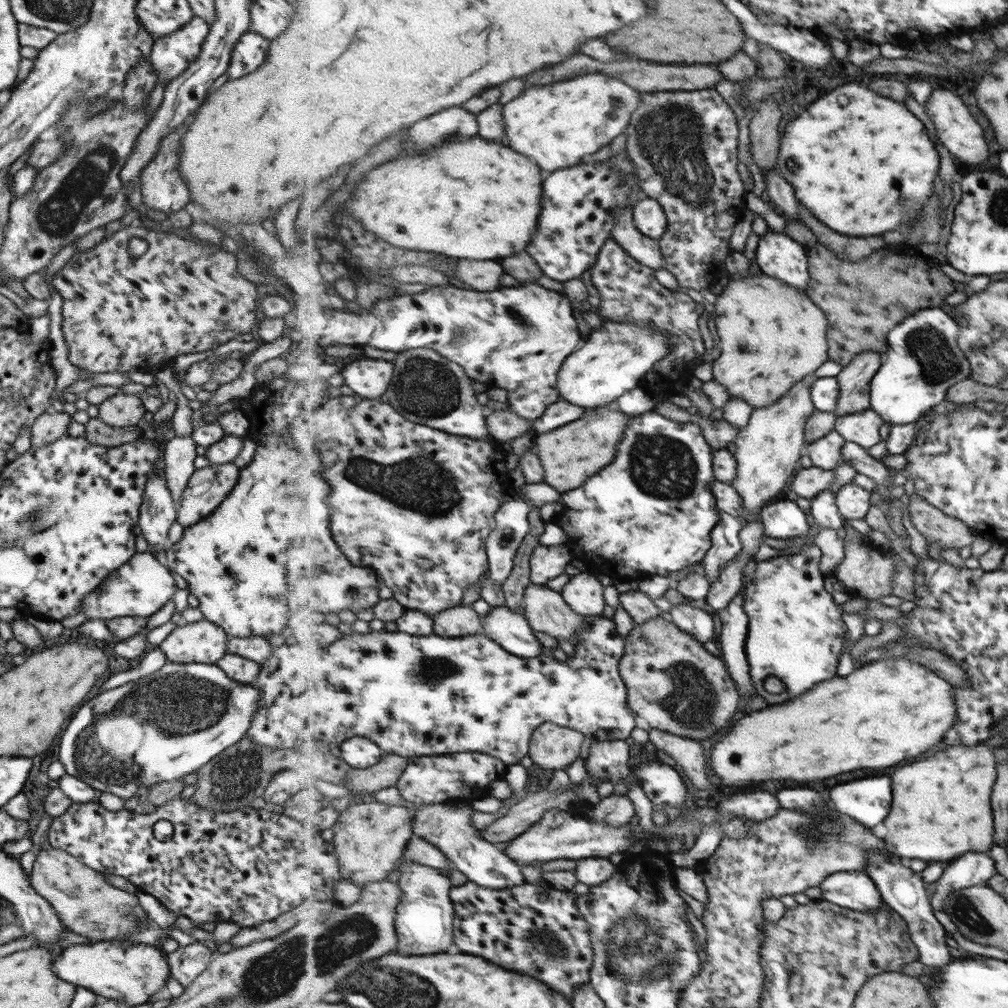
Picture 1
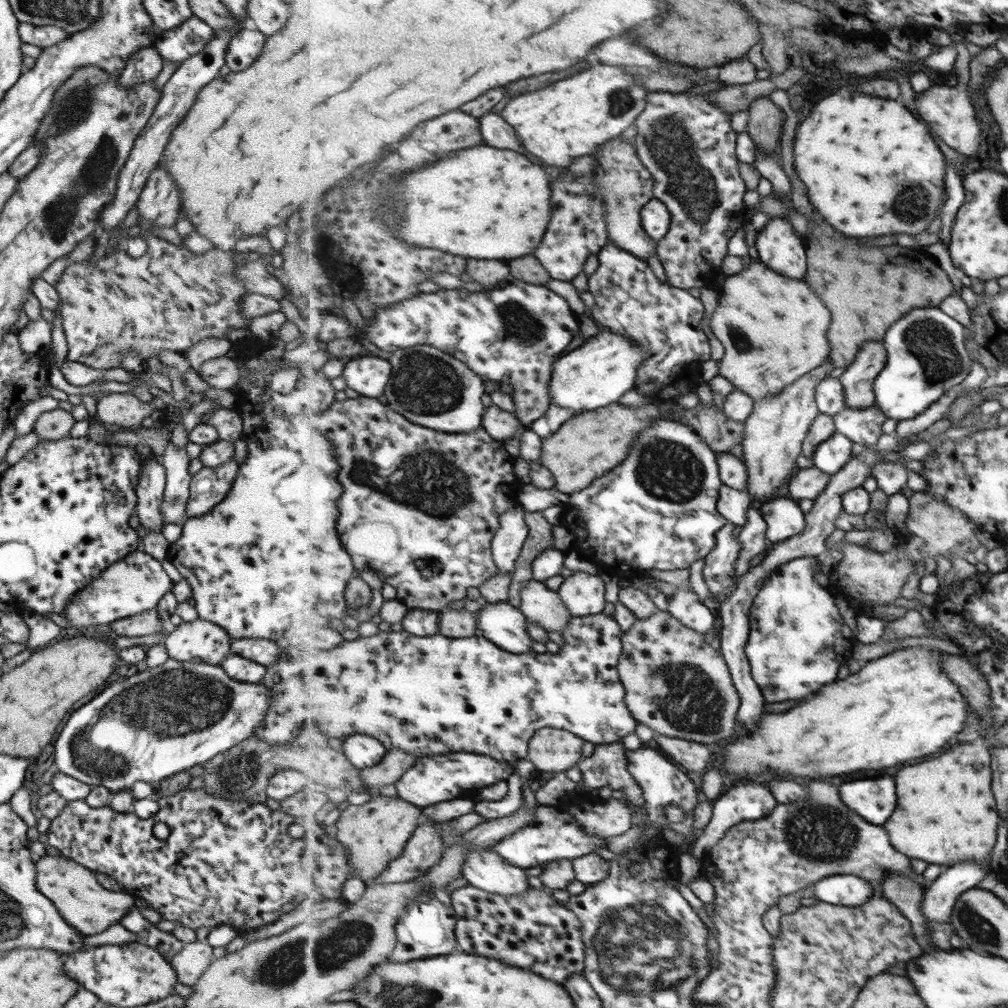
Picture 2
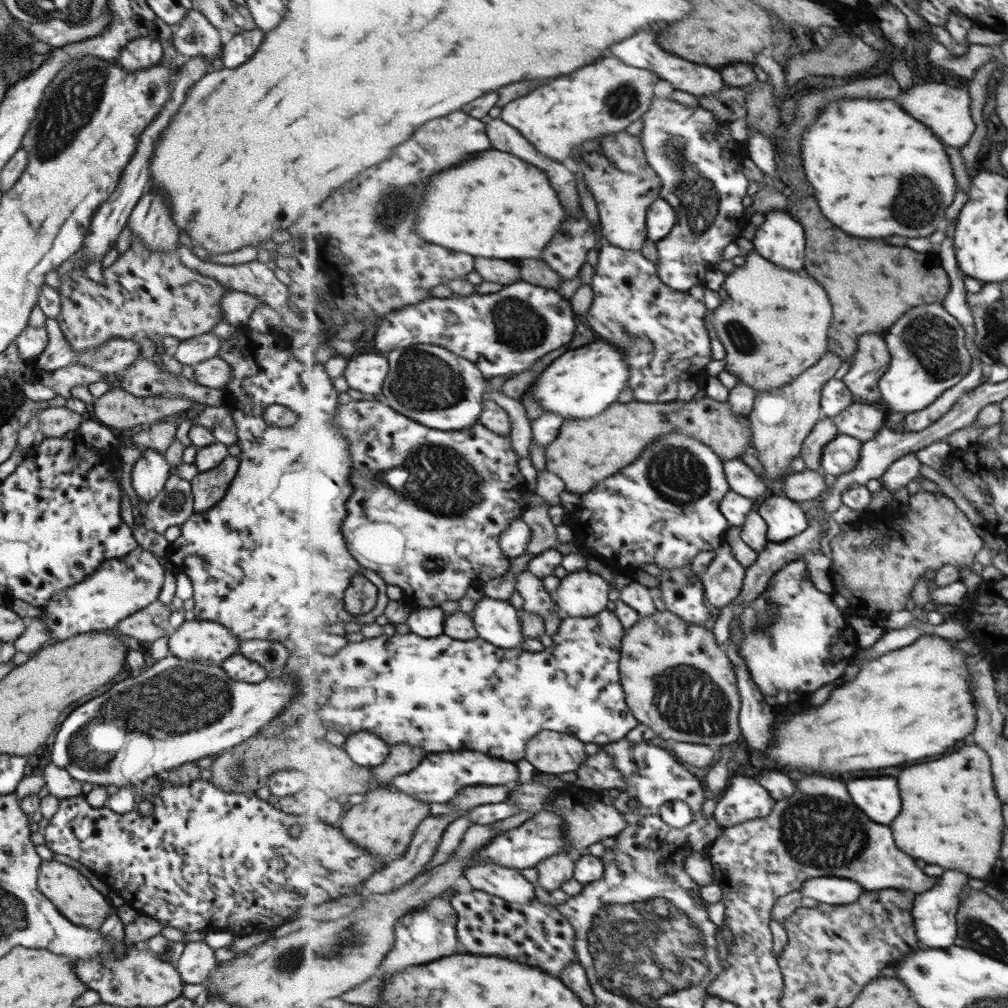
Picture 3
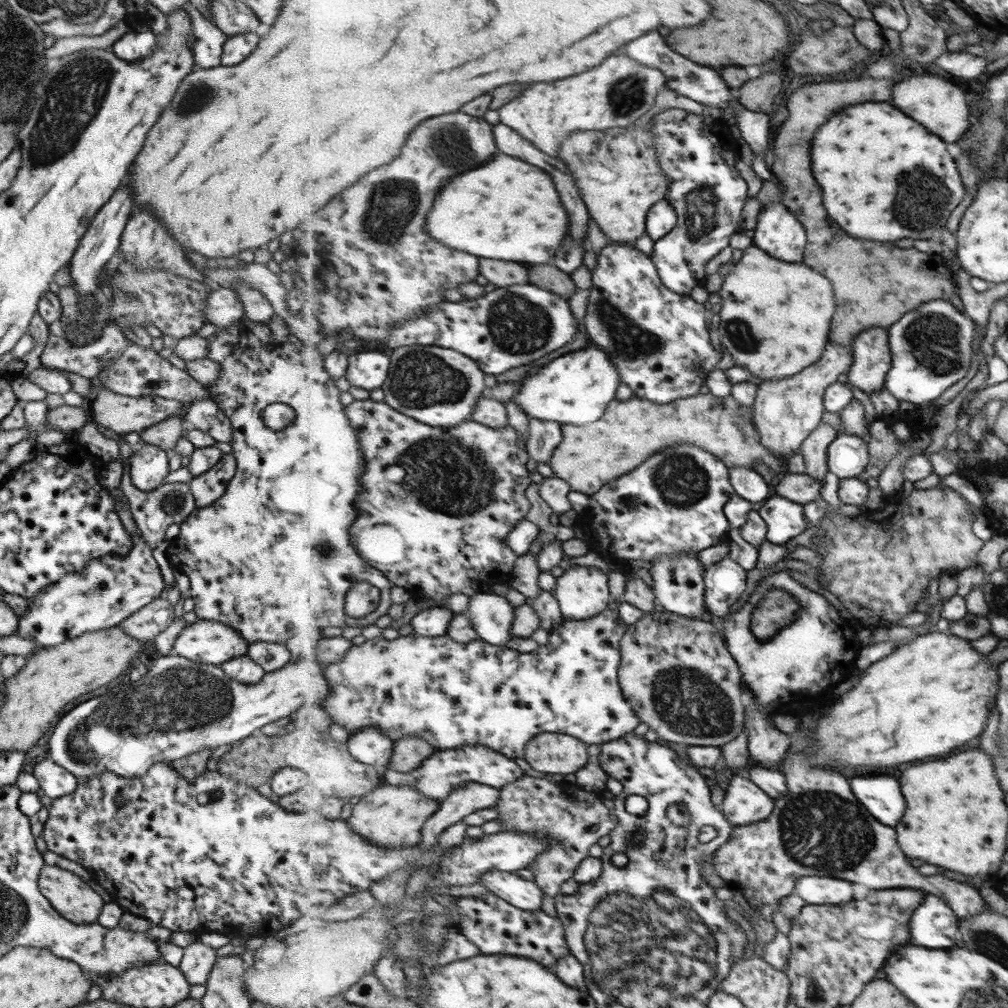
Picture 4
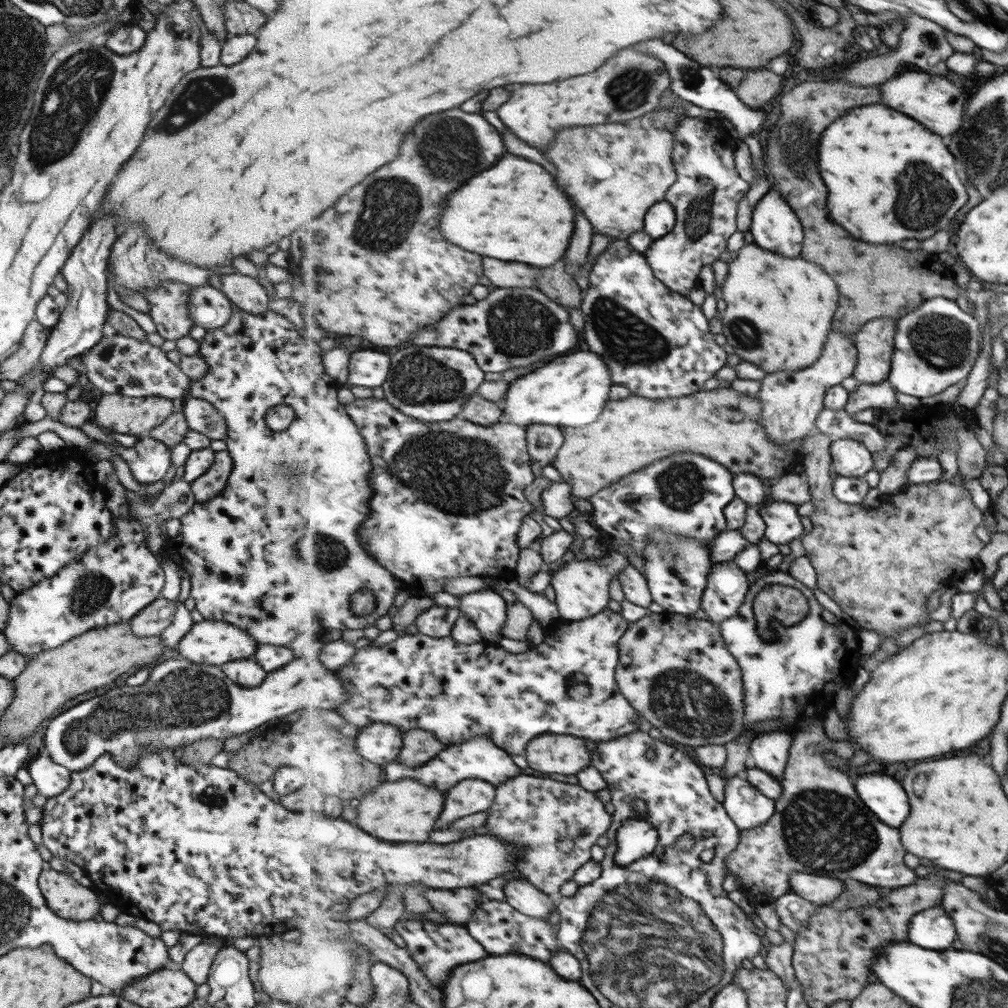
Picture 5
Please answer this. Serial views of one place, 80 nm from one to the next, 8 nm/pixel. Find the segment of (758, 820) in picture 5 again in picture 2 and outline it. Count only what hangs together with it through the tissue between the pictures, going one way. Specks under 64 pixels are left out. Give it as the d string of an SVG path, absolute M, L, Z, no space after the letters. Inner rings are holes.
M737 778L736 783L713 803L712 817L703 829L703 834L698 838L698 841L691 846L691 853L697 858L706 860L712 848L732 826L743 821L756 821L767 818L779 803L768 786L762 786L757 782L750 781L748 778Z

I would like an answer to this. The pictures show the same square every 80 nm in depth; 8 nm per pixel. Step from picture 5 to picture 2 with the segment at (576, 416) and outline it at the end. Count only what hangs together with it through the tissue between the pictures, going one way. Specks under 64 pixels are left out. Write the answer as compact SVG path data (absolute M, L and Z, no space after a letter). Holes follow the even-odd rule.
M608 328L599 330L595 338L569 351L555 364L552 374L552 404L575 410L583 414L587 410L597 410L619 403L621 397L636 385L637 373L648 357L646 350L632 338L615 334Z

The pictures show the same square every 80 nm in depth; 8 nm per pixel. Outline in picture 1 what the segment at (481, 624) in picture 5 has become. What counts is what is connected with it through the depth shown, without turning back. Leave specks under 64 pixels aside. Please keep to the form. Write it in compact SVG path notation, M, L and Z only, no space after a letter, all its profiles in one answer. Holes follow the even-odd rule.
M505 604L493 607L483 620L484 634L504 646L507 652L523 658L535 658L543 654L543 646L524 613L514 611Z

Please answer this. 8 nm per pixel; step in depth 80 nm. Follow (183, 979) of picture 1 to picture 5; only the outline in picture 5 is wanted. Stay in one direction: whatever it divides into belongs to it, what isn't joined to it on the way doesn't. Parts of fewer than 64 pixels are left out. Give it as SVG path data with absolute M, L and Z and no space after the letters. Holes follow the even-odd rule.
M207 942L200 943L185 954L185 959L178 967L179 970L191 979L191 982L196 986L205 984L211 964L220 947L220 944L211 944L211 942L209 944Z

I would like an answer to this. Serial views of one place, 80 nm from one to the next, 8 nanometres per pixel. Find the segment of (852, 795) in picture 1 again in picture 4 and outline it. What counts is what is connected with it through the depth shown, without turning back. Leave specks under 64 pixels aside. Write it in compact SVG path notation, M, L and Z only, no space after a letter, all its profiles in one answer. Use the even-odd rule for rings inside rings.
M861 776L853 780L853 792L869 812L887 826L897 826L907 810L901 784L893 776Z

